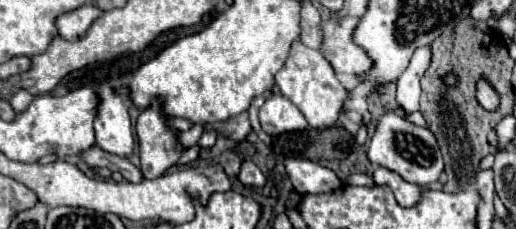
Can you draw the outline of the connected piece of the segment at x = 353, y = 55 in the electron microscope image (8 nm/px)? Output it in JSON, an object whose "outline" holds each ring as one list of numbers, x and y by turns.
{"outline":[[342,17,338,19,334,33,324,37,320,51,336,73,364,75,368,73,368,69,372,69,372,61,368,53,364,53,364,49,360,49,352,41,352,33,358,23,360,23,358,17]]}

